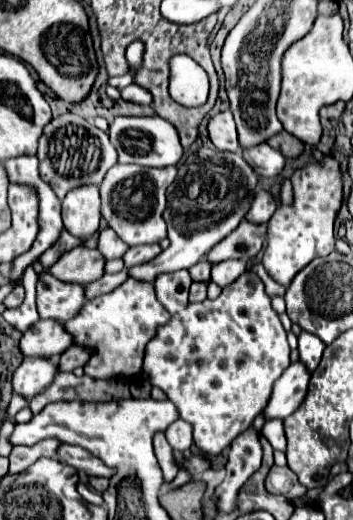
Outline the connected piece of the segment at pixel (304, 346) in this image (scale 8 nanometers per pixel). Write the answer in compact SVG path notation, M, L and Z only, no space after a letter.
M302 331L302 335L298 337L292 332L287 333L287 340L291 350L296 349L298 346L298 351L300 351L300 361L306 365L306 369L312 373L318 363L320 363L320 357L322 357L322 351L324 351L324 343L314 337L312 333L306 333Z

